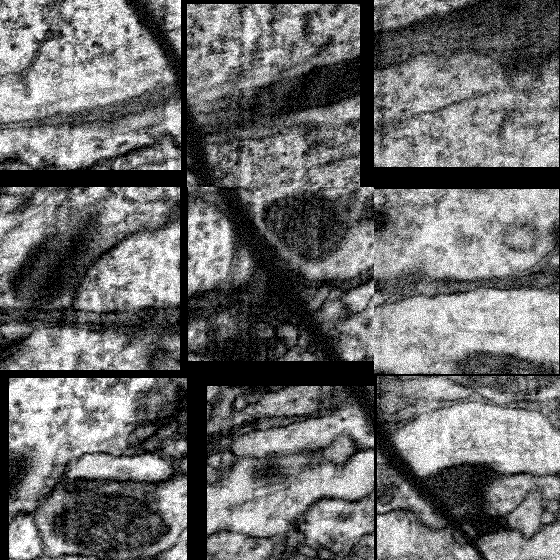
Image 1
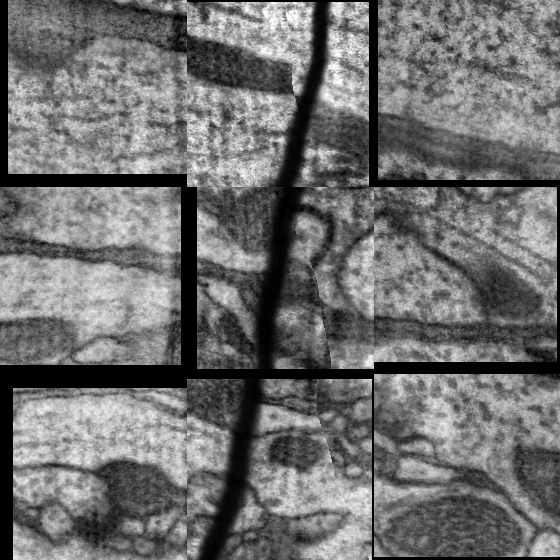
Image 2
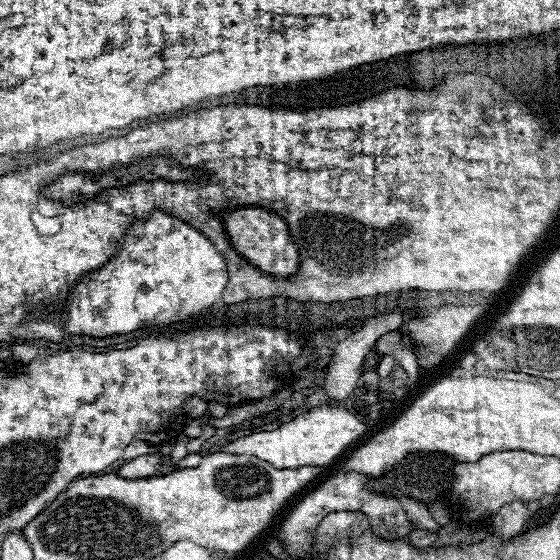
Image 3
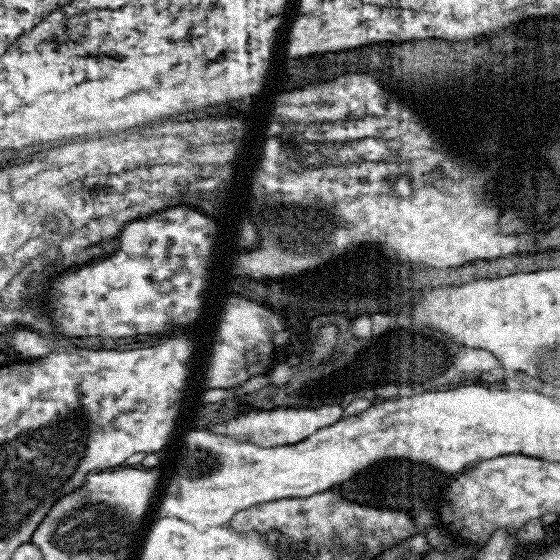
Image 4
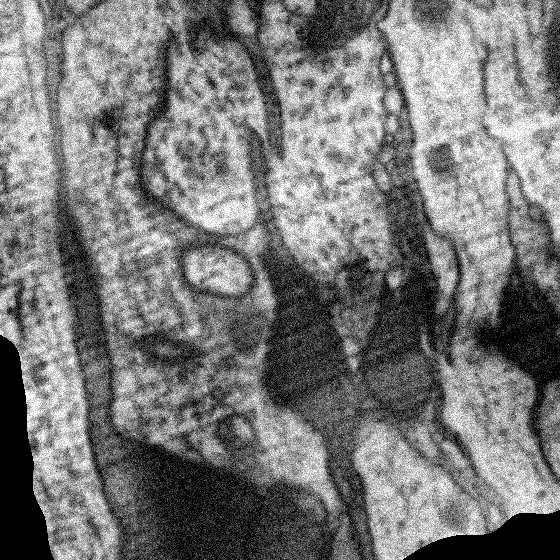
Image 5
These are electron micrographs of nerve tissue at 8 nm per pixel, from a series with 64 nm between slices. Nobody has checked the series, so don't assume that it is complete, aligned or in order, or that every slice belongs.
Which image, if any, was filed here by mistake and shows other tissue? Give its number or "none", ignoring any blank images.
none

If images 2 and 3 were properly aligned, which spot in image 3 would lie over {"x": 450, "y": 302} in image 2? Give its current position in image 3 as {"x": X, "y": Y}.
{"x": 105, "y": 312}

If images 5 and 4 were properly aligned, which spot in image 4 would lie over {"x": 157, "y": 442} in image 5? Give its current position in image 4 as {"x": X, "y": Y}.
{"x": 386, "y": 107}

